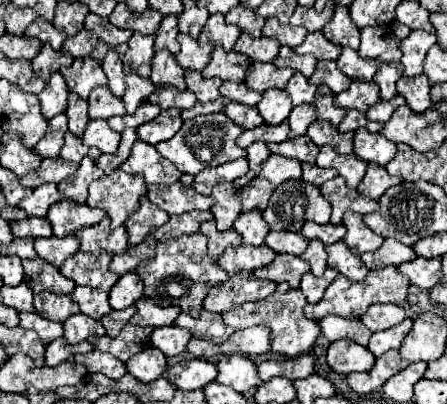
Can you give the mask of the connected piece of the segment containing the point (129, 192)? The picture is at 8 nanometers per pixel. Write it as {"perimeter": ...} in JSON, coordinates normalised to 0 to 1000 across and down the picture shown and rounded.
{"perimeter":[[[260,418],[251,433],[233,433],[219,448],[201,453],[192,507],[233,517],[251,542],[246,562],[264,567],[309,517],[309,498],[318,483],[327,483],[322,443]]]}

